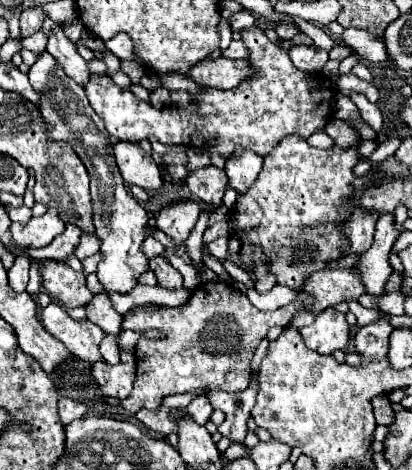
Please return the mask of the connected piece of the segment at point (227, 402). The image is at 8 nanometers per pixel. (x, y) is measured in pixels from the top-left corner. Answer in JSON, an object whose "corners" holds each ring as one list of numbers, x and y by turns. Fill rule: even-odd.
{"corners":[[258,379,250,381,250,387,240,393,226,393,226,391,208,391,204,393,214,409,222,409,226,417,218,426,218,431,224,437,230,437,234,441,244,441,248,433,248,419,252,405,256,403,258,393]]}

